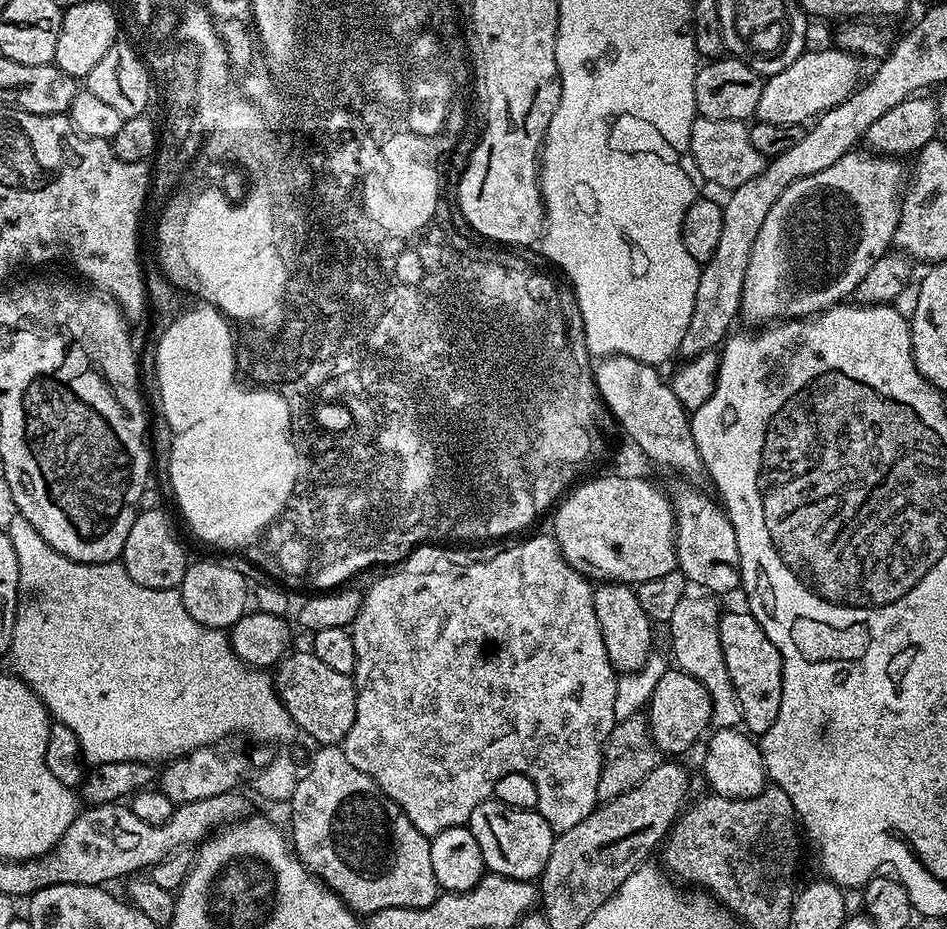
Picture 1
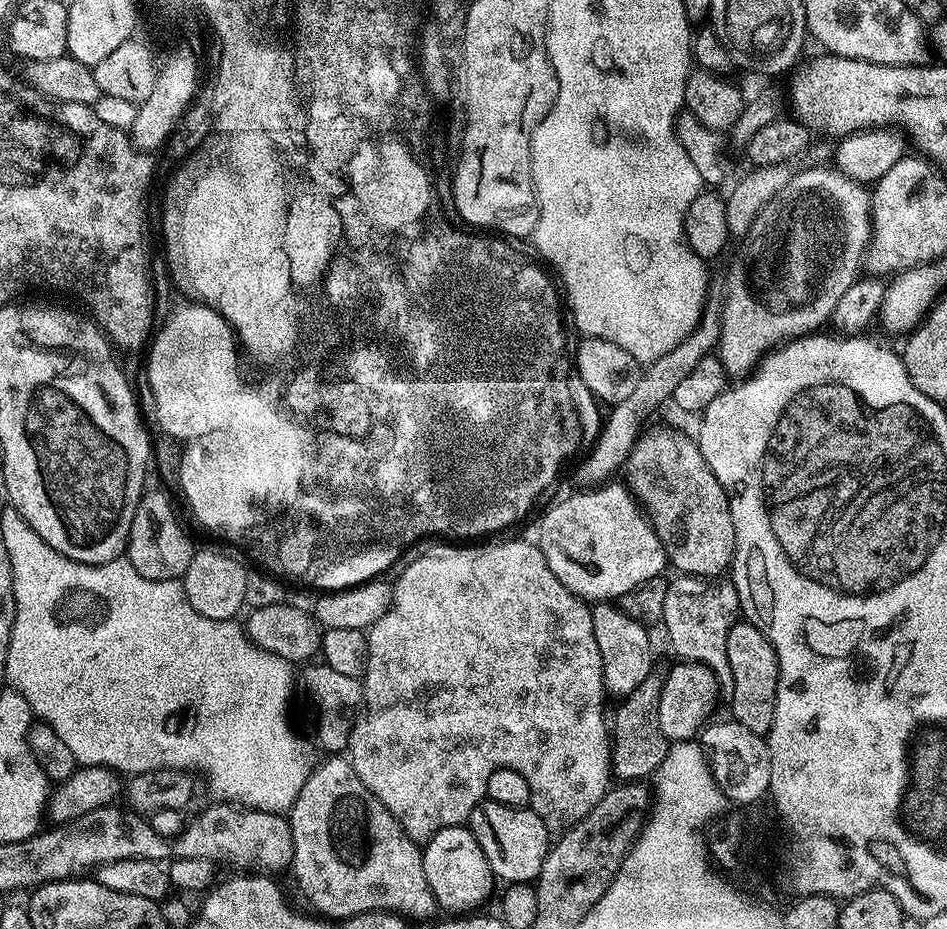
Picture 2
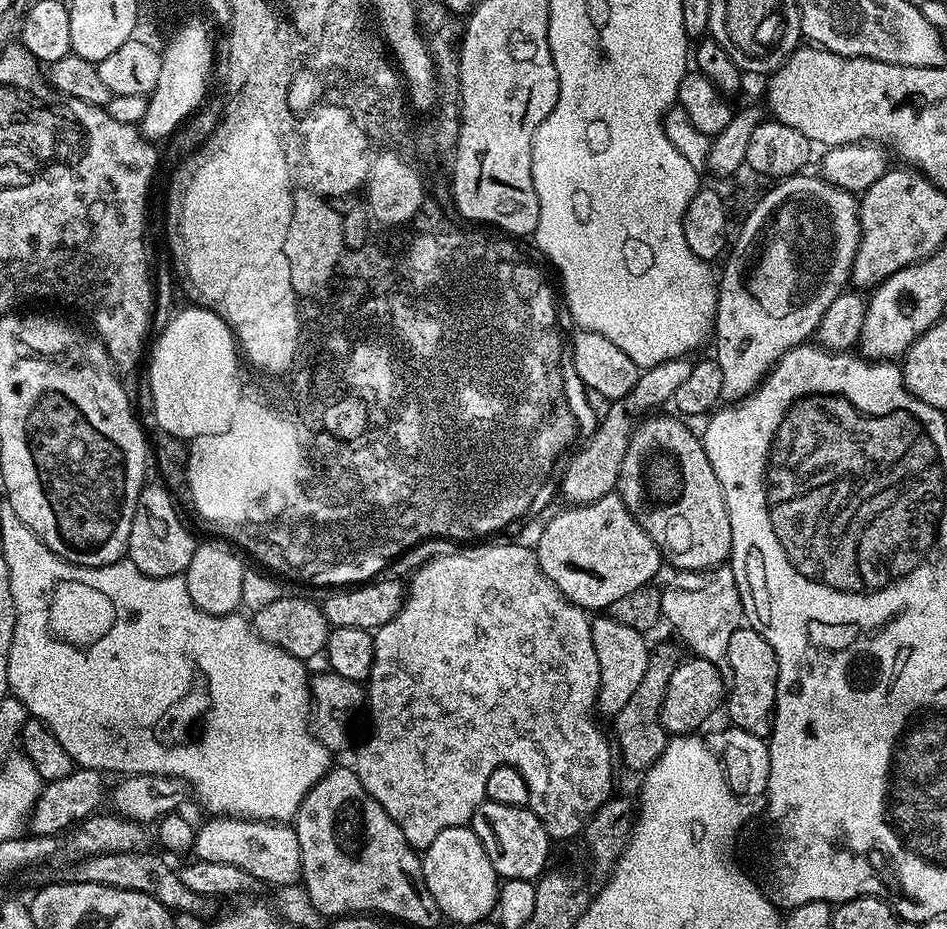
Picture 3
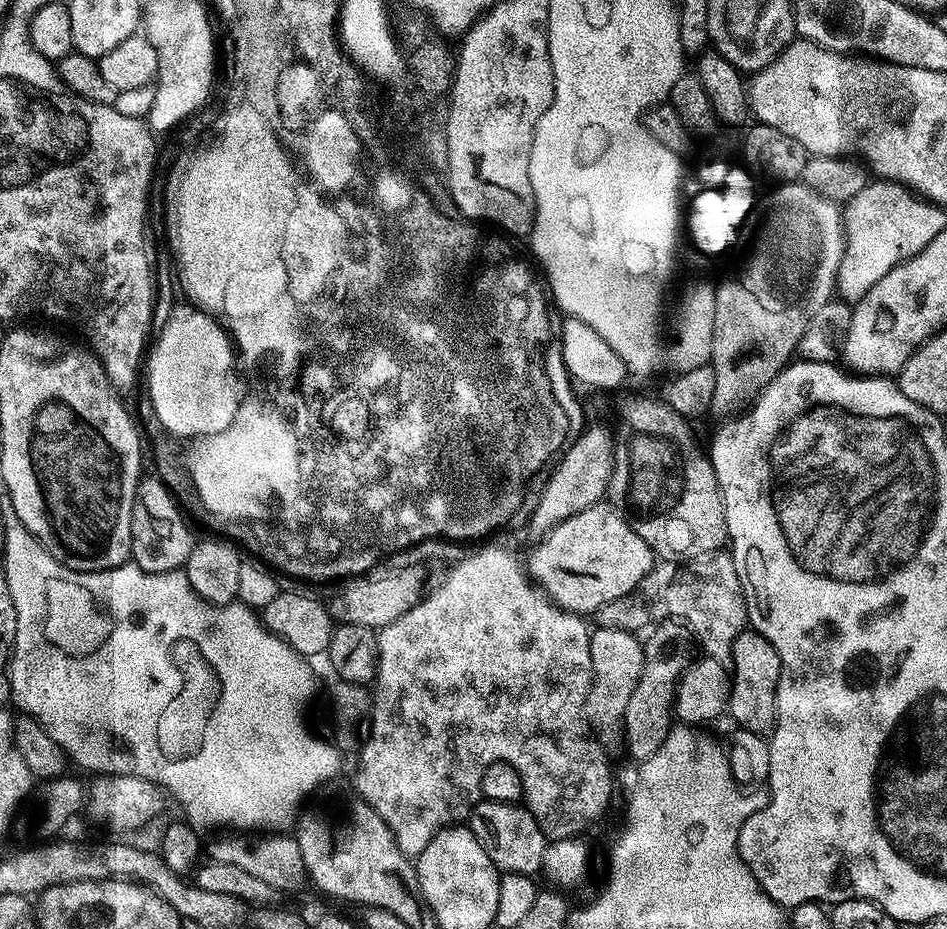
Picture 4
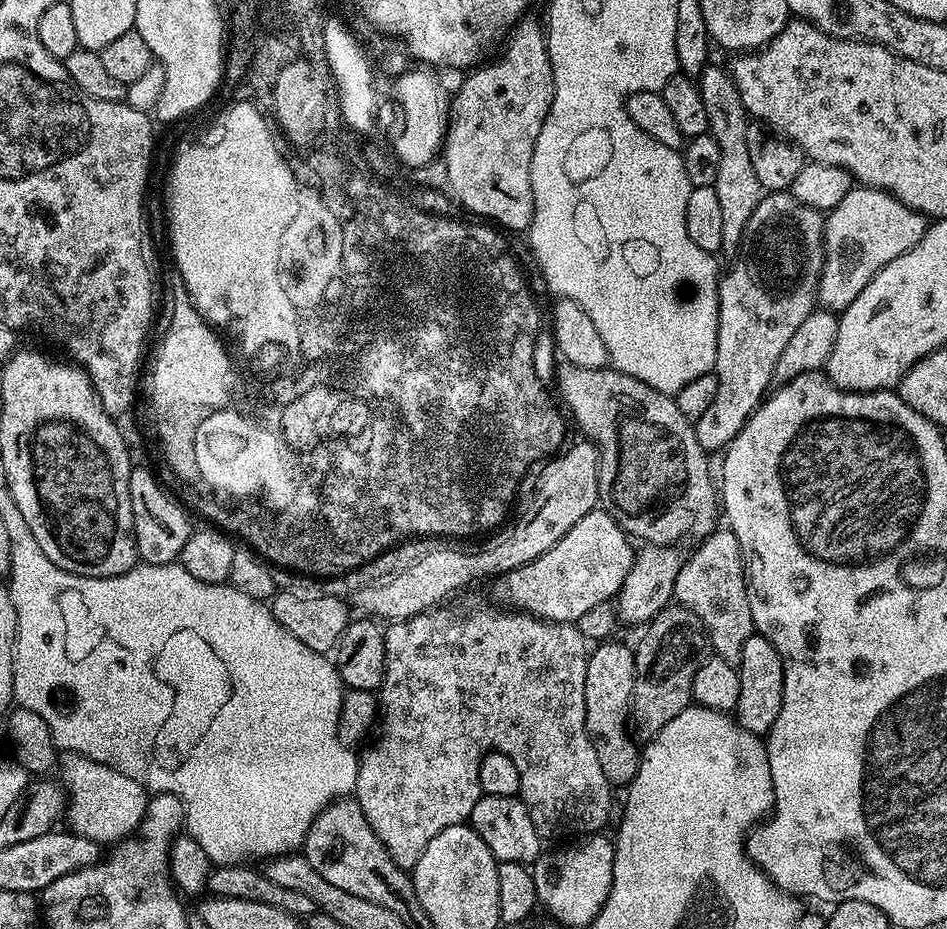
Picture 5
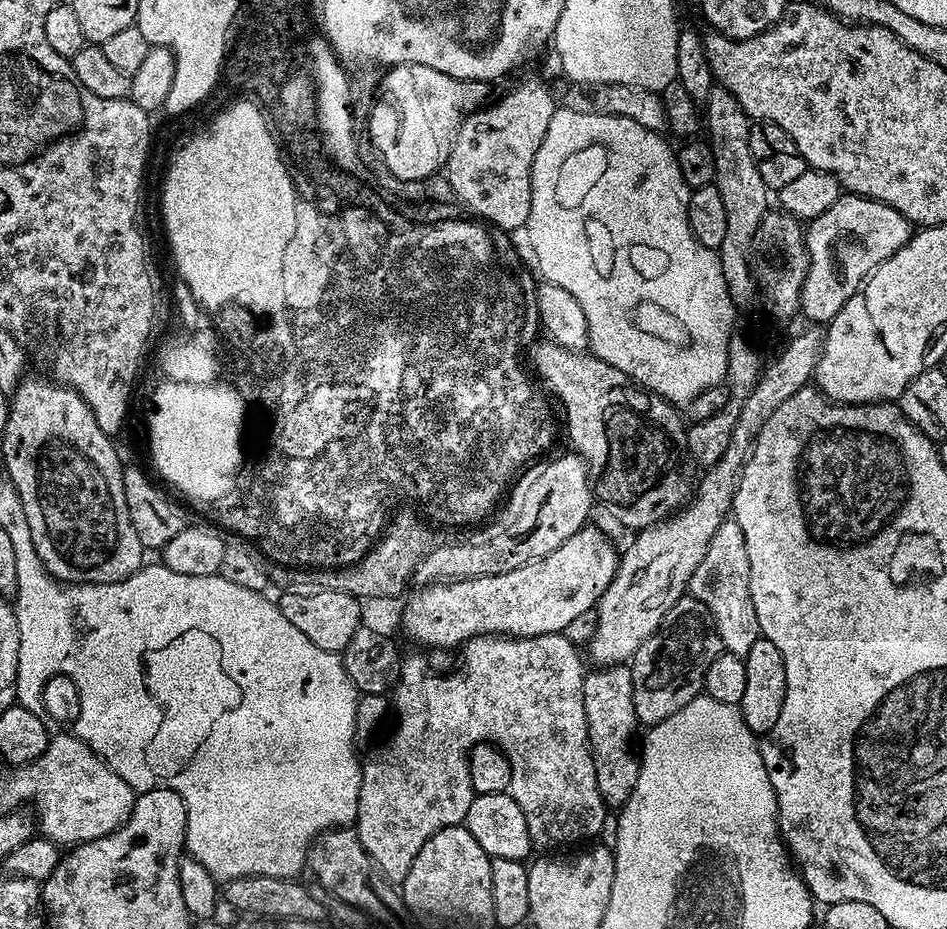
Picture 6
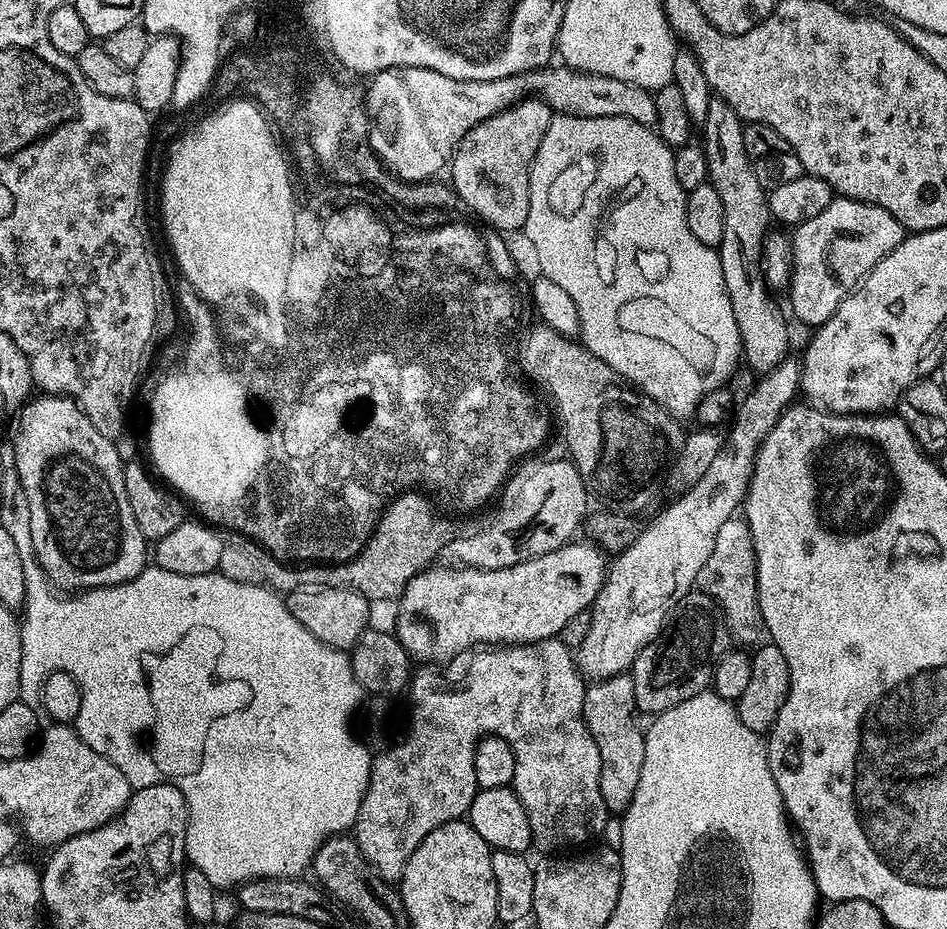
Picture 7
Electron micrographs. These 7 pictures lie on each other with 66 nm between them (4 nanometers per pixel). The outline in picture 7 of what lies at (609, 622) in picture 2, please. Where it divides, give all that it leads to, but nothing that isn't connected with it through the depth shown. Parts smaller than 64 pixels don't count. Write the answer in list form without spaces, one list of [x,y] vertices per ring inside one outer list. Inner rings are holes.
[[[631,675],[611,676],[605,680],[589,683],[585,687],[584,721],[598,746],[602,802],[612,814],[627,812],[634,798],[634,790],[638,790],[638,778],[642,778],[642,762],[646,758],[646,746],[644,732],[632,717],[634,714],[637,715],[637,712]]]

